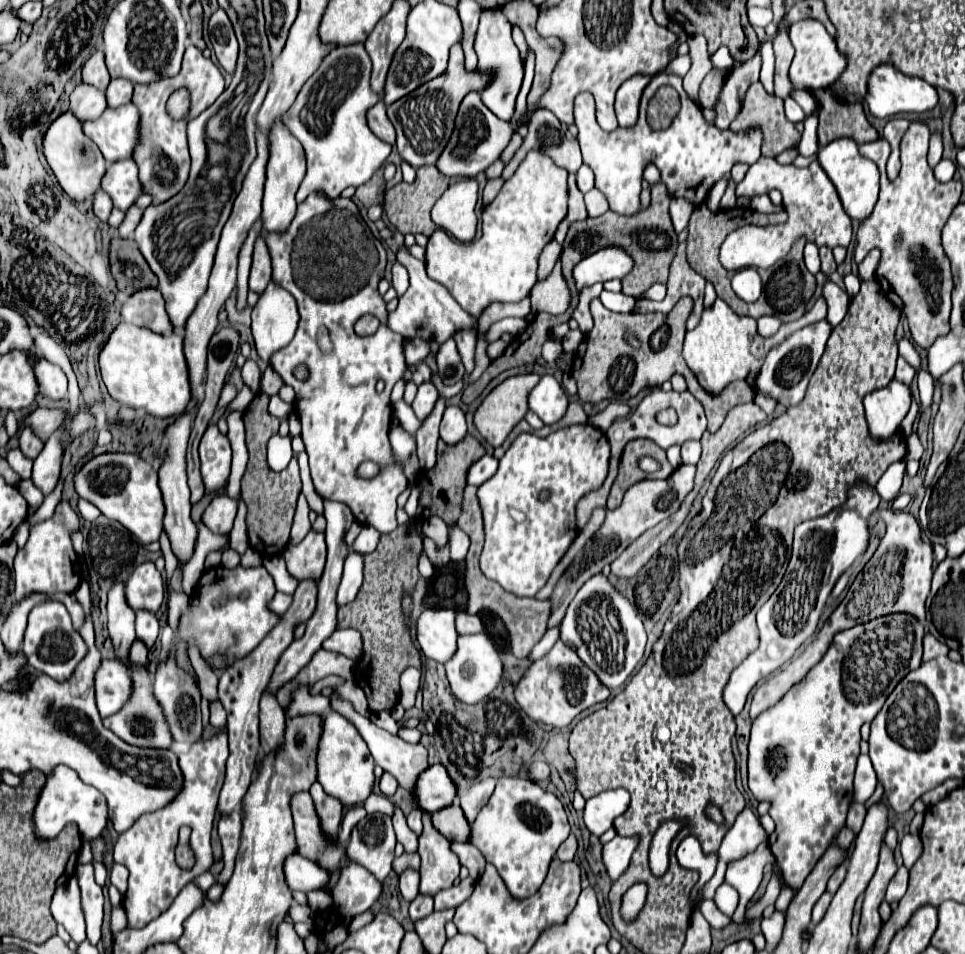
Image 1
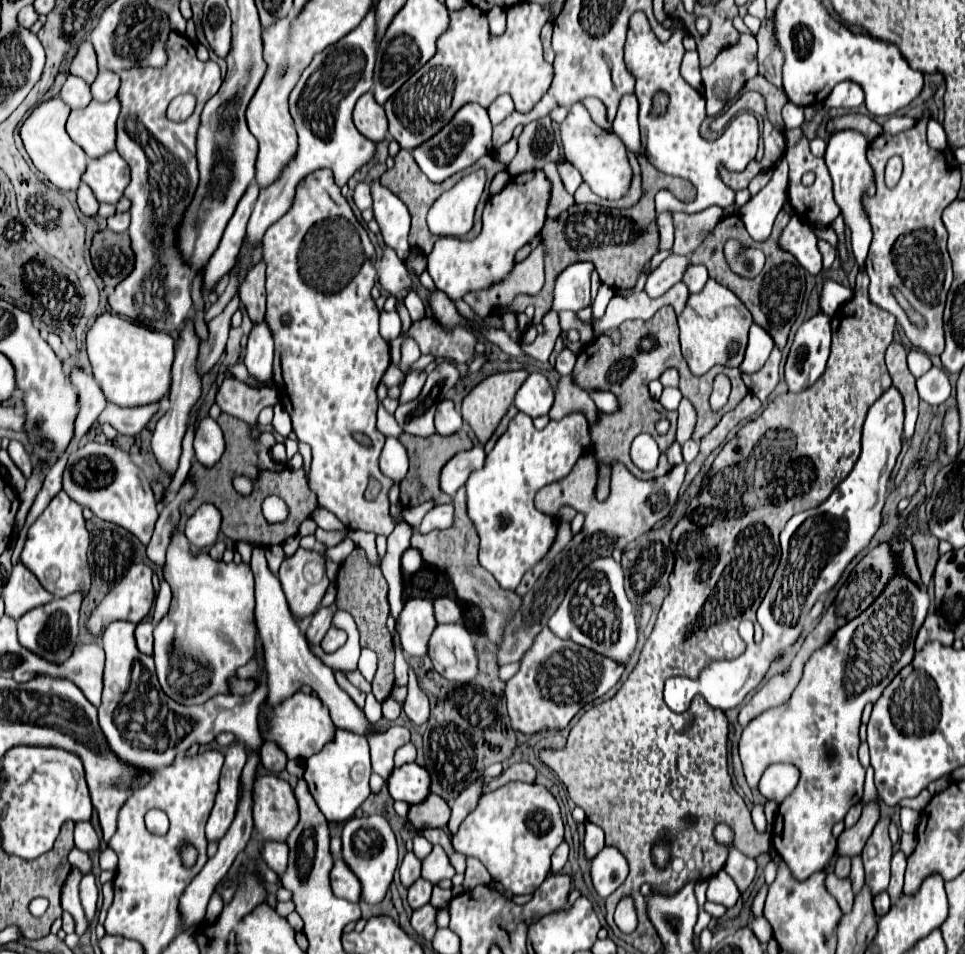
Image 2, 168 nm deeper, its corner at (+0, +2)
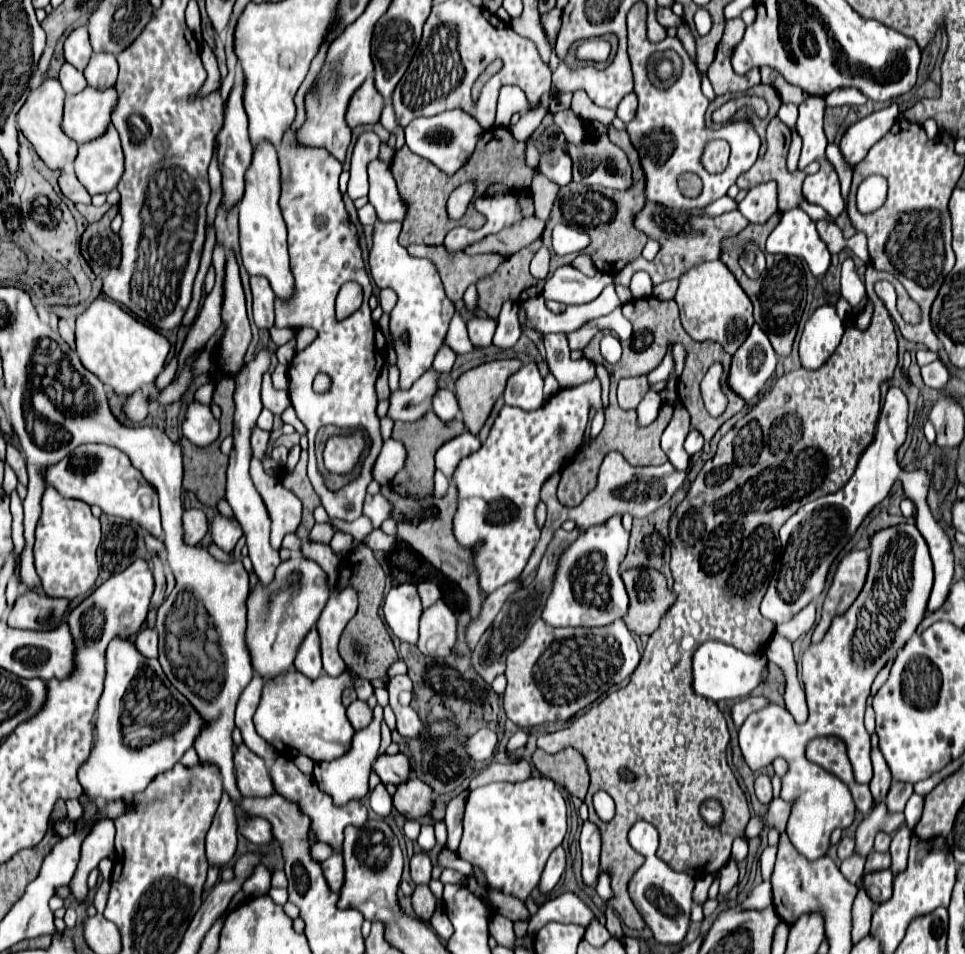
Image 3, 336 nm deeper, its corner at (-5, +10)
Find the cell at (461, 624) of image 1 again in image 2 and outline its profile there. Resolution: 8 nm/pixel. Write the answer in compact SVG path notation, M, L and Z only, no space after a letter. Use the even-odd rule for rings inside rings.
M436 598L432 602L434 606L434 618L440 624L448 624L448 622L460 622L462 620L462 612L458 608L458 604L450 598Z

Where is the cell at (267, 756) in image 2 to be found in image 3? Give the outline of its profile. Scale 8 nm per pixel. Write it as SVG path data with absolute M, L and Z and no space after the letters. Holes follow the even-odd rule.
M277 756L275 762L271 764L271 778L273 778L273 784L277 788L277 792L293 802L297 802L301 808L305 808L305 812L311 816L313 824L311 824L311 830L315 832L315 840L321 840L321 842L327 842L331 844L335 850L341 850L341 844L343 844L343 830L345 826L353 824L353 826L361 826L365 820L367 820L367 810L361 802L355 802L355 804L347 804L347 808L335 808L335 804L331 804L331 798L323 792L319 792L319 788L315 788L315 782L311 780L311 776L305 776L295 764L293 760L287 760L283 756Z

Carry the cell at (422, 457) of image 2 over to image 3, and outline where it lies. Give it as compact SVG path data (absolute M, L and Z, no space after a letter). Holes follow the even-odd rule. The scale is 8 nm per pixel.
M429 412L427 416L423 416L423 420L417 420L415 424L407 424L407 422L399 422L393 428L393 438L403 442L407 448L407 464L405 468L391 480L391 486L395 492L403 492L409 494L411 498L431 498L433 494L433 474L435 474L435 462L433 456L435 452L449 440L453 440L455 436L459 436L465 430L463 418L455 418L451 422L443 422L439 420L433 412Z

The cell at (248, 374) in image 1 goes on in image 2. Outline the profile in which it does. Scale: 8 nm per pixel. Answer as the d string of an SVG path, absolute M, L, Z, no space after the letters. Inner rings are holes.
M228 376L218 388L214 402L220 406L222 412L244 420L250 426L252 438L258 438L258 426L256 426L258 414L262 408L278 402L278 392L252 388L246 382L240 382L234 376Z

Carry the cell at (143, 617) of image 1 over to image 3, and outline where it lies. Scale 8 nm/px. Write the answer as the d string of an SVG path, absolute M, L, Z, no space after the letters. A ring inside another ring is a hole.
M145 628L135 636L135 646L137 650L147 656L155 658L157 656L157 630L155 628Z

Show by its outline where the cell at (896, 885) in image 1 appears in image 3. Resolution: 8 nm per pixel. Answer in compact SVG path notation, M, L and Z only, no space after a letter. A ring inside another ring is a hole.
M901 826L891 842L891 872L899 874L907 868L907 852L909 852L909 828Z

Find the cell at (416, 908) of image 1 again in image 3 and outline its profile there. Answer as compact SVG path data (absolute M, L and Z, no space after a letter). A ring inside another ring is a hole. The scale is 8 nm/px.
M419 852L419 854L415 854L411 858L411 878L413 878L413 884L429 886L431 870L433 870L433 866L431 866L431 860L429 860L429 856L425 852Z

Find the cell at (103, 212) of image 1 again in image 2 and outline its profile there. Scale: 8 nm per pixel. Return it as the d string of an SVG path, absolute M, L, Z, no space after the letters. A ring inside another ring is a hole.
M80 184L78 190L76 190L76 202L78 202L78 208L86 214L86 216L94 216L98 212L98 200L94 198L92 190L88 184Z

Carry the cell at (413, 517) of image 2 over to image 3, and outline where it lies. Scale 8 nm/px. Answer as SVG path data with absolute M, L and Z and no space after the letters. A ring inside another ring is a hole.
M465 430L463 436L455 438L453 442L449 442L447 446L443 446L443 448L435 454L435 464L437 464L437 468L445 474L445 478L447 478L449 482L453 482L453 474L455 474L453 468L457 468L457 464L459 464L465 456L473 454L475 450L479 450L479 446L481 446L479 438Z

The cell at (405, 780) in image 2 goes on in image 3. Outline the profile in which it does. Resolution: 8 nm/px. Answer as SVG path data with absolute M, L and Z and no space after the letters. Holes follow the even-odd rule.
M383 754L375 762L375 772L379 774L383 784L399 786L399 784L409 780L411 764L409 764L409 758L405 754L395 754L395 756Z

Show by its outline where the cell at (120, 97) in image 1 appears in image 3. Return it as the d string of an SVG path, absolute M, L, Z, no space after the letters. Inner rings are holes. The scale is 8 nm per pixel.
M93 54L87 70L83 72L87 78L87 84L97 90L105 90L115 86L117 82L117 58L111 54Z

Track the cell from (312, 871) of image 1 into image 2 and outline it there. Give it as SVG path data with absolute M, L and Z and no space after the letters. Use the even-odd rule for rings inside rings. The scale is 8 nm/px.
M266 840L266 842L262 842L262 858L276 874L282 874L288 864L288 848L286 848L286 844Z

